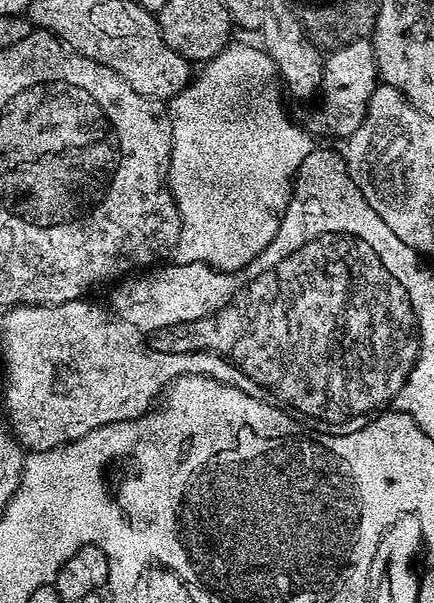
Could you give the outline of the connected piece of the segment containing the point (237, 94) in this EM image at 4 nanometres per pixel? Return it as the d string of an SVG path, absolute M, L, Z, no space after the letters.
M230 42L229 46L224 47L219 54L208 60L202 67L205 68L198 75L196 72L190 78L189 84L167 103L173 130L169 189L173 192L173 200L179 209L181 218L181 232L175 248L175 255L183 263L206 263L208 267L214 267L217 271L237 271L240 267L247 266L255 257L259 257L259 253L263 253L263 249L267 249L267 245L275 237L292 196L299 165L303 165L307 153L313 150L315 143L314 140L309 140L308 133L299 124L289 120L288 113L281 108L281 103L277 100L277 91L272 87L273 79L275 83L273 61L260 46L252 47L249 43Z

